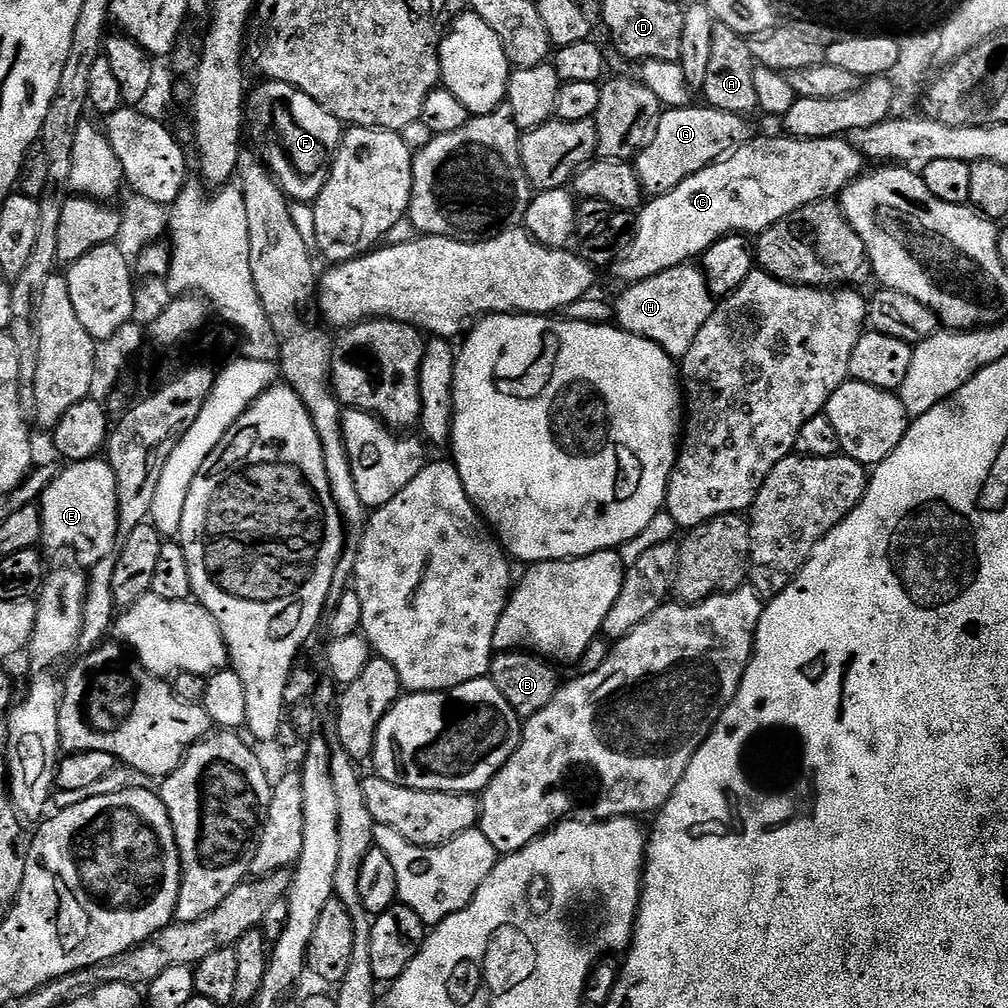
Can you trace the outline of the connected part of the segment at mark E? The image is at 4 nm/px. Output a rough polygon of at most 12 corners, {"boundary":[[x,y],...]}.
{"boundary":[[107,459],[68,462],[42,493],[40,544],[90,570],[118,548]]}

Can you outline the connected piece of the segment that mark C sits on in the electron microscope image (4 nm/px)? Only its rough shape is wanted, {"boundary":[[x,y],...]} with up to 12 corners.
{"boundary":[[757,135],[639,209],[621,285],[839,197],[847,139]]}

